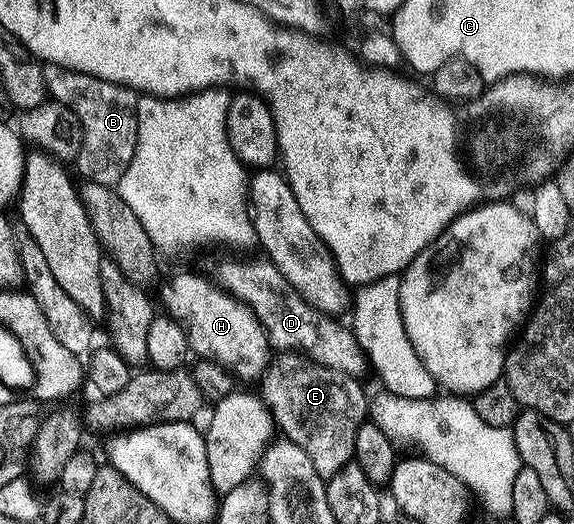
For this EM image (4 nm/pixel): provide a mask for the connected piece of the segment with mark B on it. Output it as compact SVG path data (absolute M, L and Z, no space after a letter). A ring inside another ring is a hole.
M44 64L43 74L48 94L69 107L83 128L83 142L77 158L80 178L83 181L118 183L121 175L125 175L137 147L139 97L135 90L60 65Z

